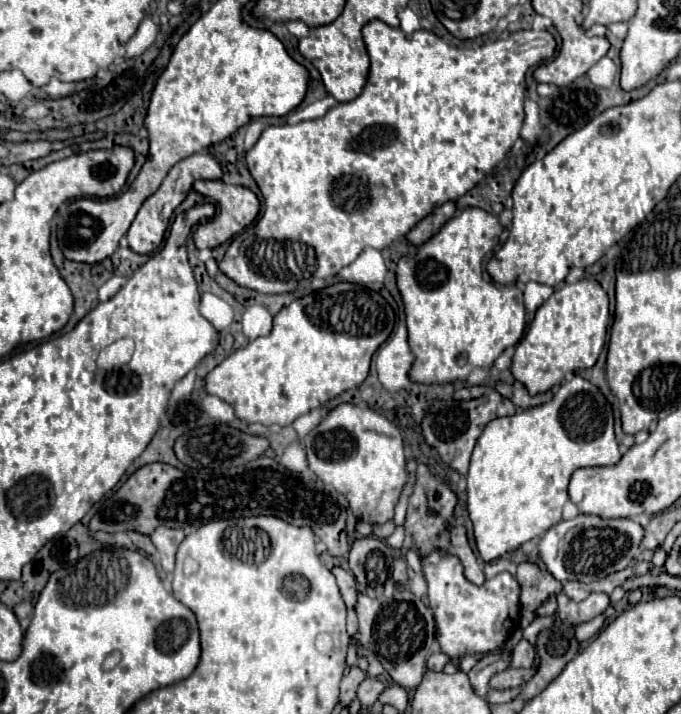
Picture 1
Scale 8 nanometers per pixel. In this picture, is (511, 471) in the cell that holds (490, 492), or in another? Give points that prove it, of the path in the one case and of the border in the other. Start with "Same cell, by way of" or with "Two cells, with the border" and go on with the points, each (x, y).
Same cell, by way of (506, 484)

